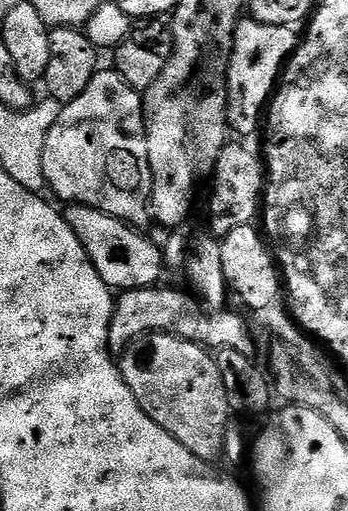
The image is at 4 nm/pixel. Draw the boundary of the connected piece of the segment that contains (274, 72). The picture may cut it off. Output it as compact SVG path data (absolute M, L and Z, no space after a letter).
M253 19L239 20L238 30L234 32L234 49L230 52L230 69L226 72L226 120L233 132L235 129L238 133L254 133L260 129L264 110L279 84L280 74L299 44L299 34L294 33L297 32L291 27L272 27Z

